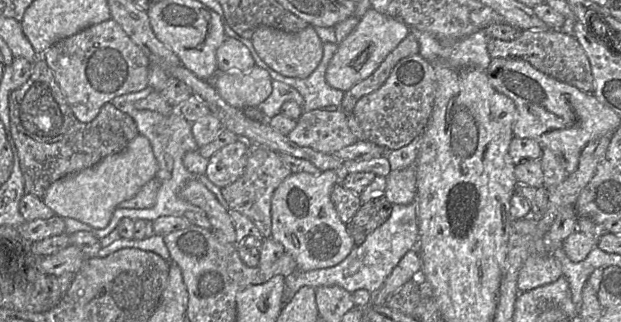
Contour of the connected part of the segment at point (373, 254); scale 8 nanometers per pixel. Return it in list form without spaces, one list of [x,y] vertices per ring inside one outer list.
[[[415,200],[408,205],[394,204],[388,220],[367,236],[360,246],[355,246],[349,255],[339,264],[310,271],[295,270],[286,277],[283,295],[284,304],[304,286],[315,289],[320,286],[339,286],[351,294],[359,289],[371,292],[371,302],[377,290],[389,276],[400,259],[410,250],[418,251],[419,228]]]

